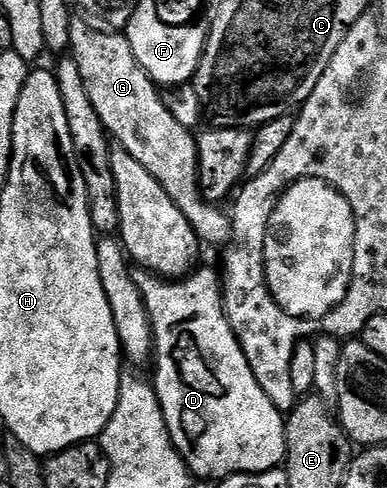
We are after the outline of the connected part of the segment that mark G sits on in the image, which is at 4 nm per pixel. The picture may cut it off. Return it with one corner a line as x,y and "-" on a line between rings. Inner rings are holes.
72,17
69,54
77,60
77,68
81,68
89,100
93,100
93,108
97,108
97,116
101,116
108,135
118,145
124,146
137,164
145,164
161,188
165,188
173,204
181,208
199,239
206,245
208,242
218,248
226,247
233,238
231,220
226,213
219,211
222,209
218,205
208,202
199,189
199,143
196,135
191,135
163,103
160,87
141,68
137,56
133,56
127,37
107,28
94,30
90,24
86,17

